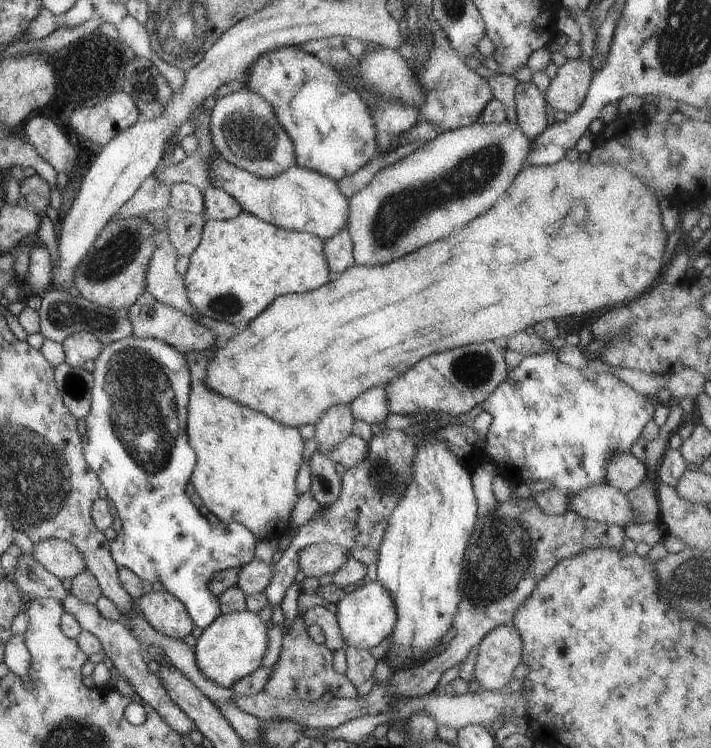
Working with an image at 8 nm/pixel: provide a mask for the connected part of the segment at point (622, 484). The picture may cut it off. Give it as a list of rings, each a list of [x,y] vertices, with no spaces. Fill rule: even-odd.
[[[618,452],[606,466],[606,480],[628,494],[642,483],[646,472],[647,466],[632,452]]]

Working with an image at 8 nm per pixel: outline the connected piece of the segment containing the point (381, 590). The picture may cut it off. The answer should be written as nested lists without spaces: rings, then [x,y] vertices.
[[[378,580],[370,581],[368,584],[361,583],[356,590],[345,593],[336,602],[336,607],[336,620],[338,620],[340,632],[344,636],[346,647],[370,650],[374,646],[378,646],[384,638],[390,637],[394,624],[396,624],[396,618],[398,618],[392,594]]]

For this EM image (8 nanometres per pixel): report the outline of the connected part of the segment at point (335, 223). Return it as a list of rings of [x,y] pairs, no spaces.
[[[216,156],[210,160],[210,176],[212,187],[231,194],[243,211],[278,228],[310,232],[325,241],[340,232],[349,219],[350,201],[338,189],[337,180],[300,165],[288,168],[276,178],[262,178]]]

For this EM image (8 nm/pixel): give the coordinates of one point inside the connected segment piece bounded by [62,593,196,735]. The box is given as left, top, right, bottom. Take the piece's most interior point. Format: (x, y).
(122, 648)

